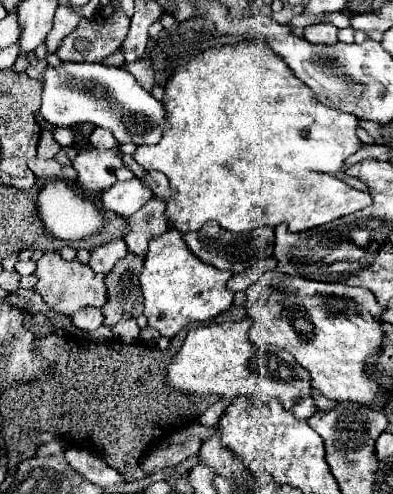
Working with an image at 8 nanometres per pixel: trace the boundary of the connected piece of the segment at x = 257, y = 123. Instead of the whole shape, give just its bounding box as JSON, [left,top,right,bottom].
[132,17,372,233]

